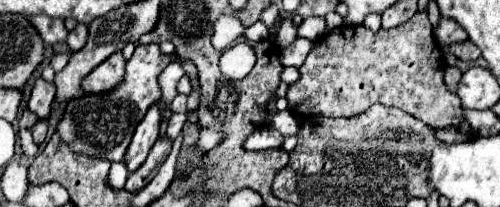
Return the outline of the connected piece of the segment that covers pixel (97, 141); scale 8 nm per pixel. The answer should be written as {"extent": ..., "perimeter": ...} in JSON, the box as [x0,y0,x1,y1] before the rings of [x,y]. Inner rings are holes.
{"extent":[57,43,171,161],"perimeter":[[[157,43],[137,45],[133,57],[125,65],[125,77],[115,89],[107,93],[85,93],[83,97],[71,99],[57,123],[57,133],[61,141],[79,155],[107,159],[107,161],[123,161],[129,141],[133,137],[135,125],[147,113],[147,109],[159,101],[161,89],[157,83],[159,73],[171,63],[169,55],[159,51]]]}

